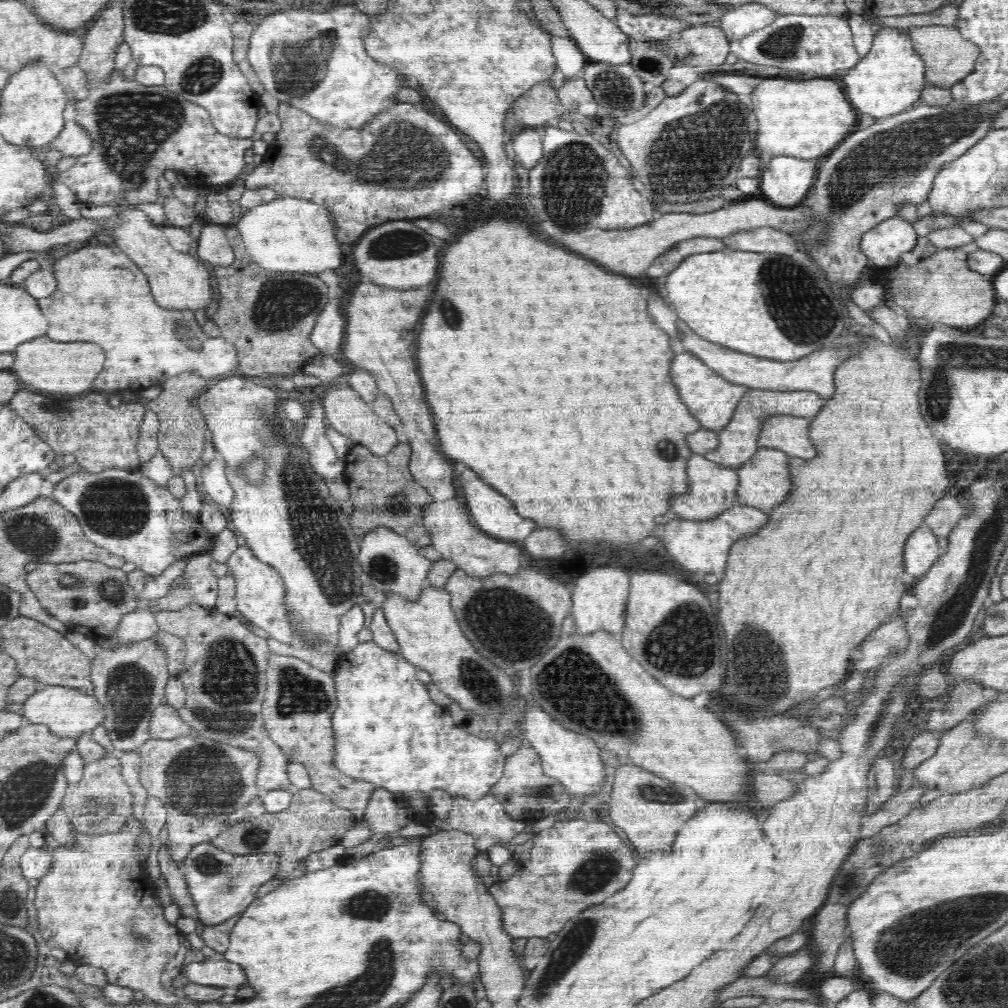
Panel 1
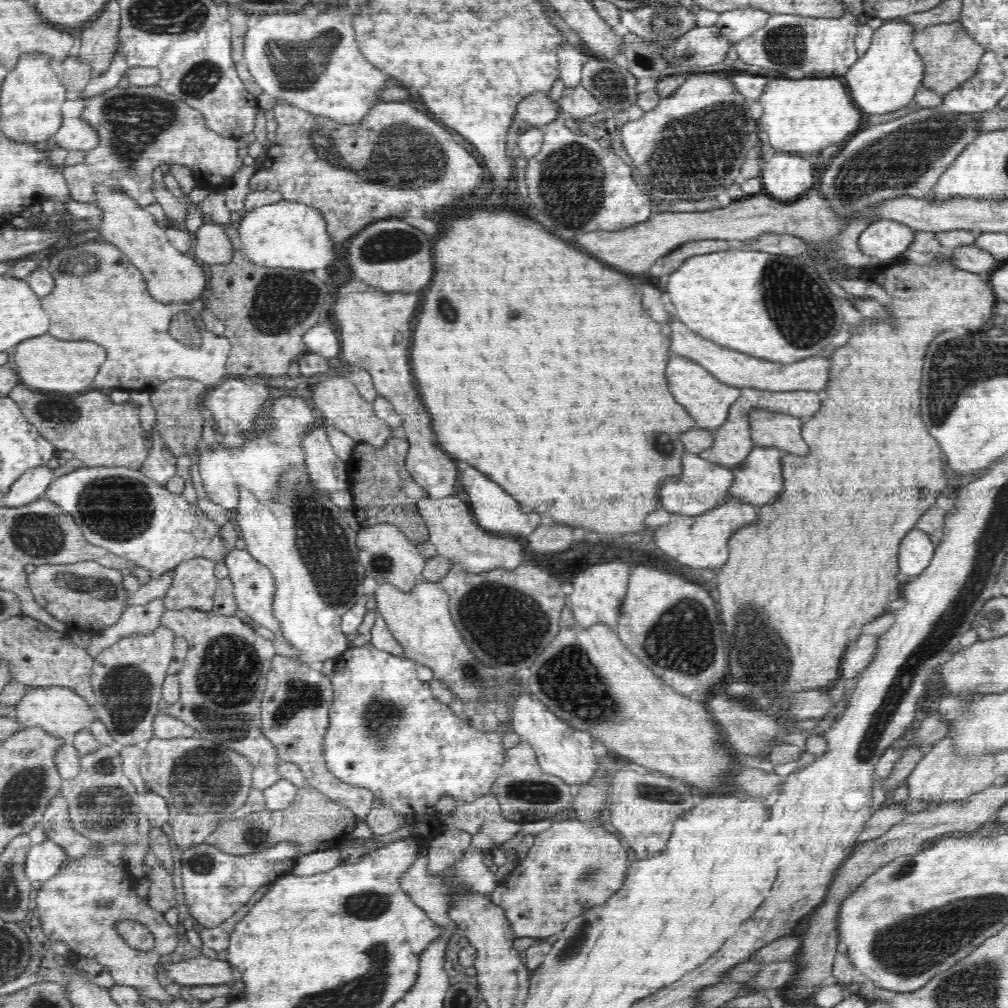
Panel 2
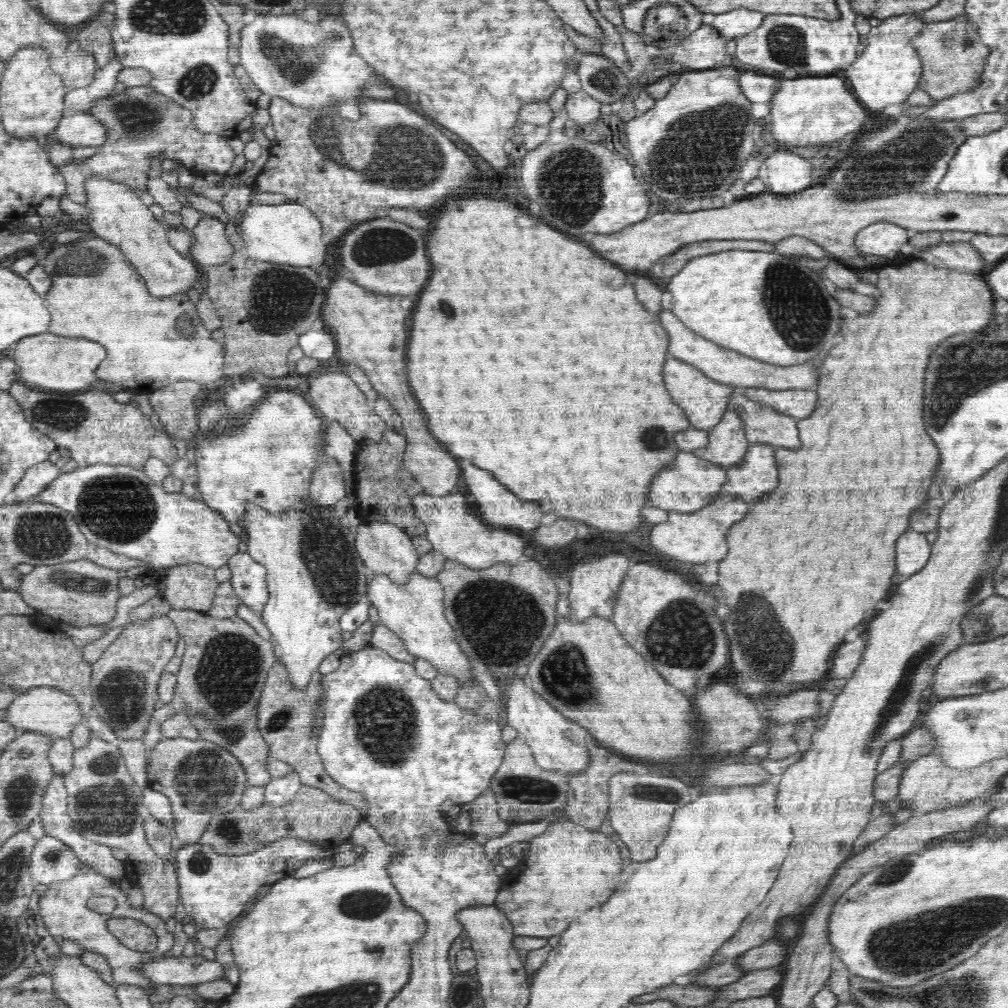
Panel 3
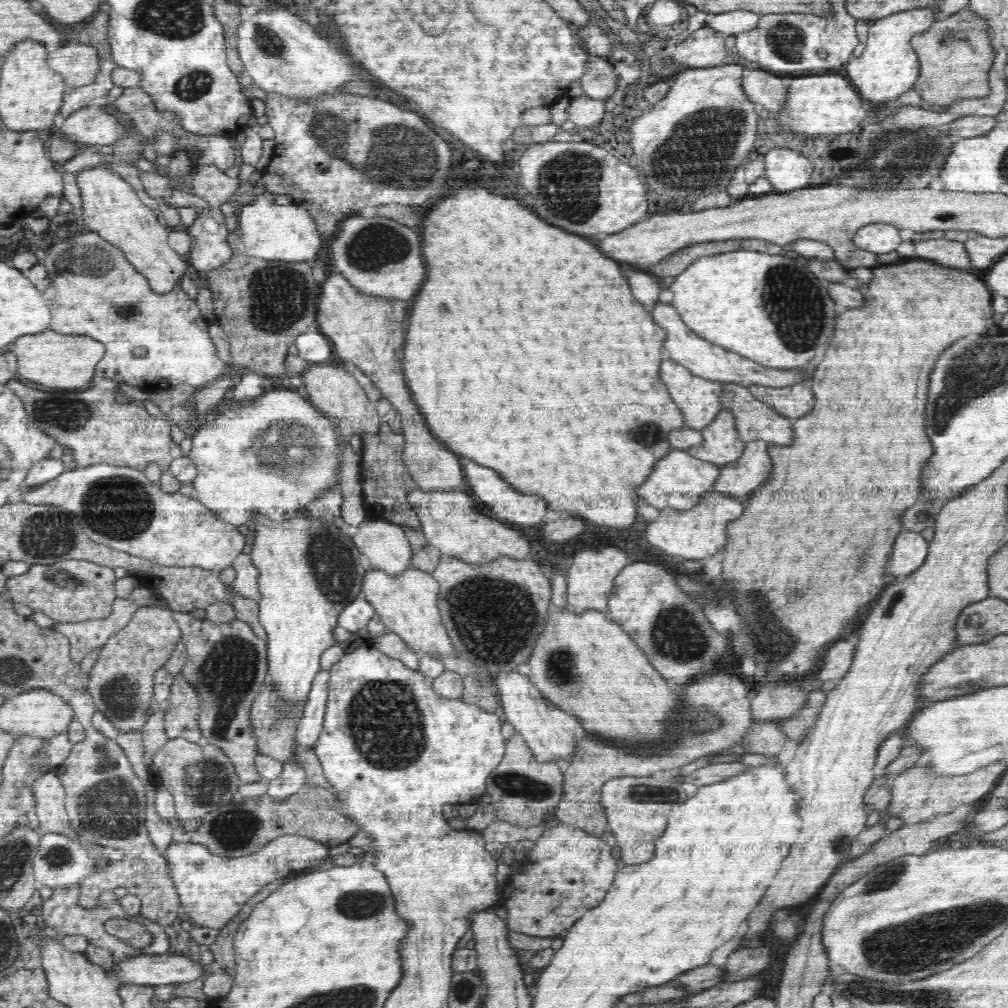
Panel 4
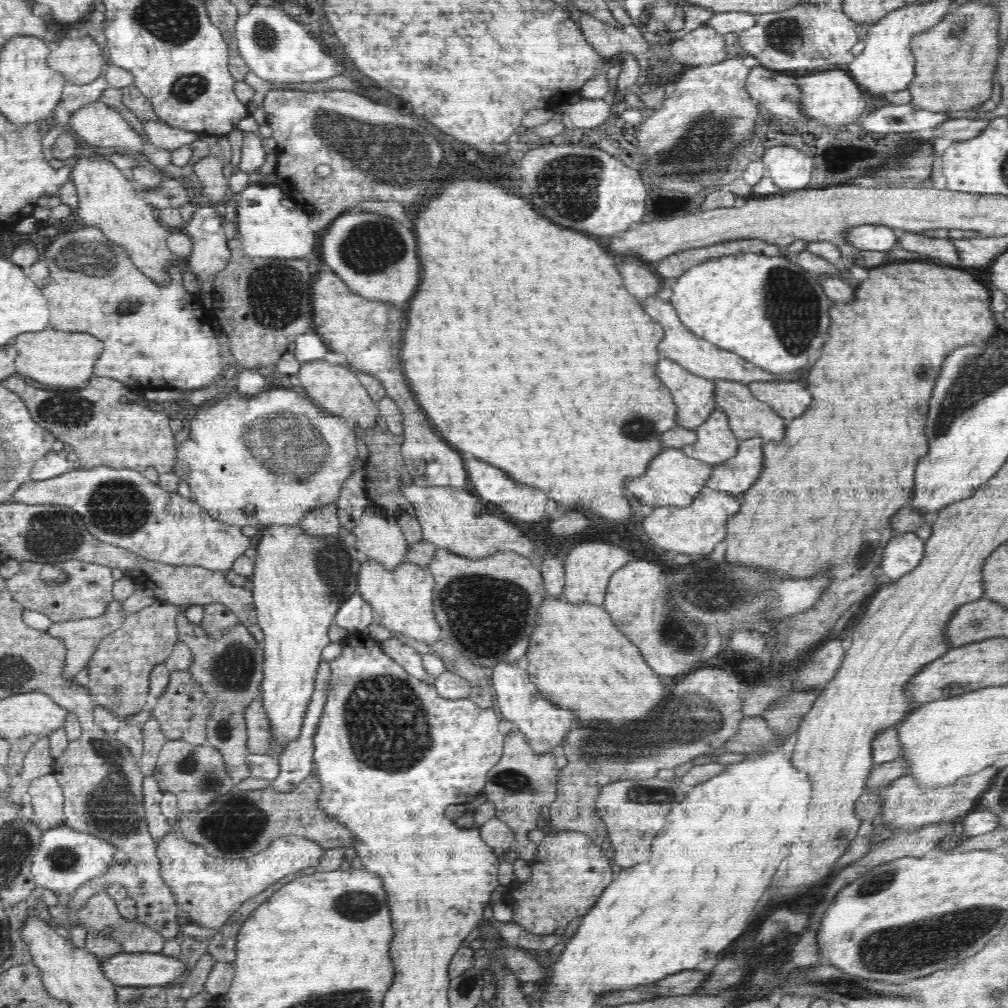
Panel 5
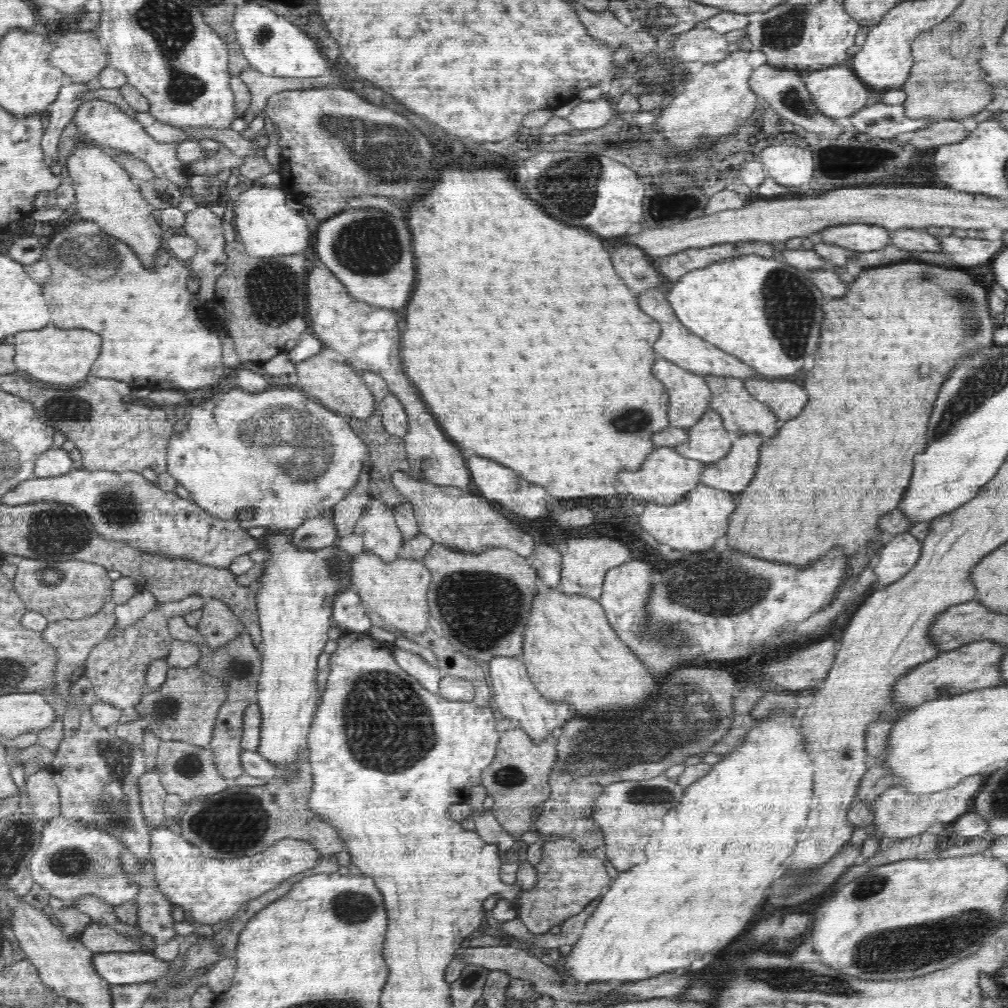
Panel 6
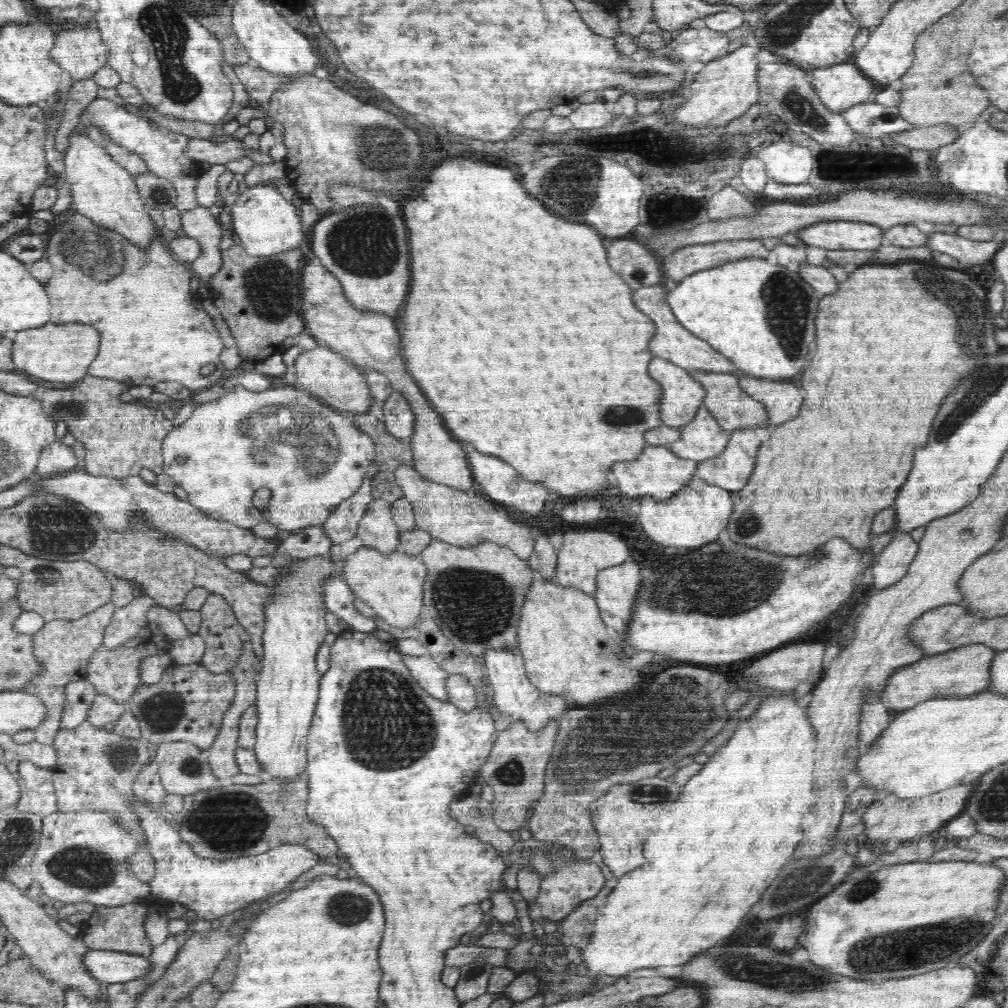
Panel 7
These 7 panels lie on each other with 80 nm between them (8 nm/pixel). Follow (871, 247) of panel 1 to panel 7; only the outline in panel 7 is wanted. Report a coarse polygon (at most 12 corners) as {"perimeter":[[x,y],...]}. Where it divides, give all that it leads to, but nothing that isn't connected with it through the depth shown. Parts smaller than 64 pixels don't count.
{"perimeter":[[831,220],[797,230],[806,246],[874,250],[883,228]]}

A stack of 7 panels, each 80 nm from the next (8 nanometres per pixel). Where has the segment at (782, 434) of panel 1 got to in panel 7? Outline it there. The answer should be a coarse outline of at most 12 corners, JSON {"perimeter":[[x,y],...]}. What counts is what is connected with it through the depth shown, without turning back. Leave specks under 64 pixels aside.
{"perimeter":[[690,369],[701,406],[724,430],[766,428],[766,407],[738,373]]}

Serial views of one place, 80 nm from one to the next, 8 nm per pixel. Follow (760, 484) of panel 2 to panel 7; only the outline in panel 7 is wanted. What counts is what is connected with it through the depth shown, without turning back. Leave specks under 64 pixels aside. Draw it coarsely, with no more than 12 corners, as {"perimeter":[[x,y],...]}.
{"perimeter":[[754,429],[730,433],[694,478],[732,493],[746,486],[763,442]]}

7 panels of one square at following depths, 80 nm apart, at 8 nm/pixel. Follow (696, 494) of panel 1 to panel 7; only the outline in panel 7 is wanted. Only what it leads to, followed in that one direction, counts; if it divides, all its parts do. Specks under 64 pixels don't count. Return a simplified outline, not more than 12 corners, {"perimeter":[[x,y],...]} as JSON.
{"perimeter":[[646,445],[612,474],[622,495],[666,502],[698,462]]}

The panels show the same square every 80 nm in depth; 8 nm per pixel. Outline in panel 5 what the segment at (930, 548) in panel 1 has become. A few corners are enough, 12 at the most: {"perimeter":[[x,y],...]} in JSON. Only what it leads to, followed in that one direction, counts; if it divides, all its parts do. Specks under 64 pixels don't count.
{"perimeter":[[901,533],[882,553],[882,583],[920,564],[926,543]]}

